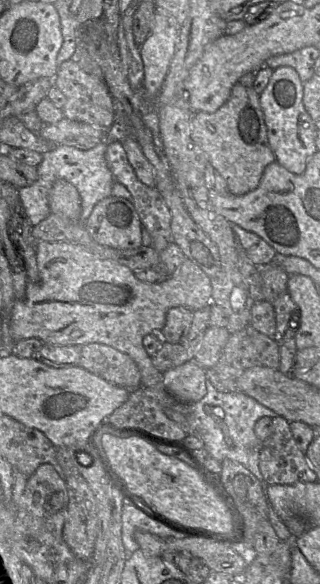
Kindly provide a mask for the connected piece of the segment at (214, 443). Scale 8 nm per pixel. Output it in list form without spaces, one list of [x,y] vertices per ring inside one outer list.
[[[207,382],[206,395],[191,404],[189,409],[188,422],[193,431],[189,435],[199,437],[204,443],[204,449],[216,460],[237,461],[262,480],[258,461],[262,440],[256,436],[254,426],[260,418],[276,415],[276,412],[243,392],[221,392]]]

